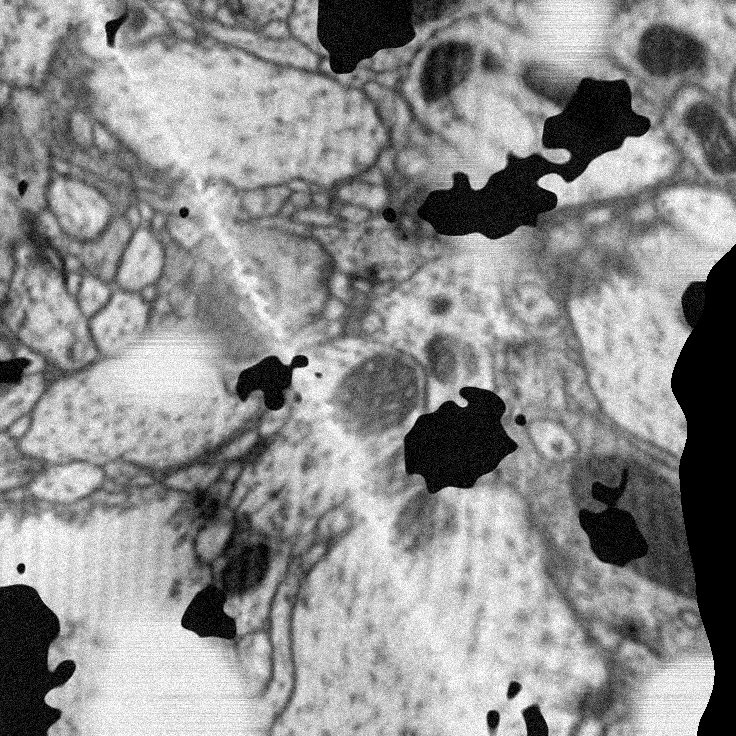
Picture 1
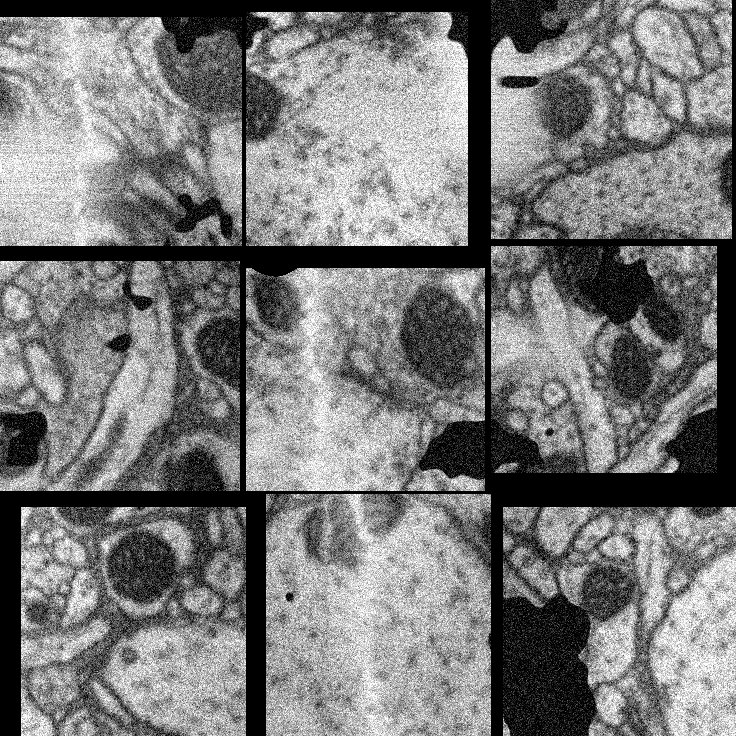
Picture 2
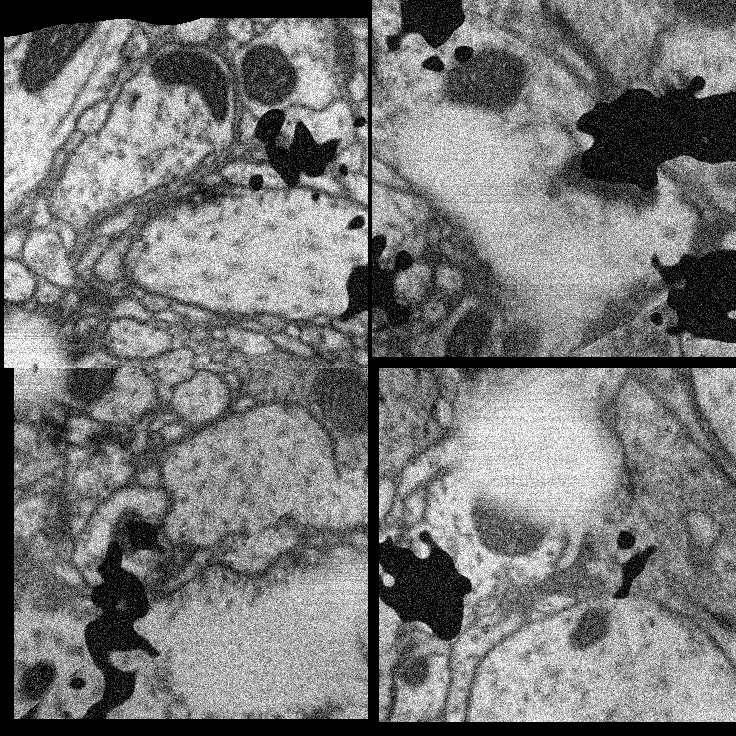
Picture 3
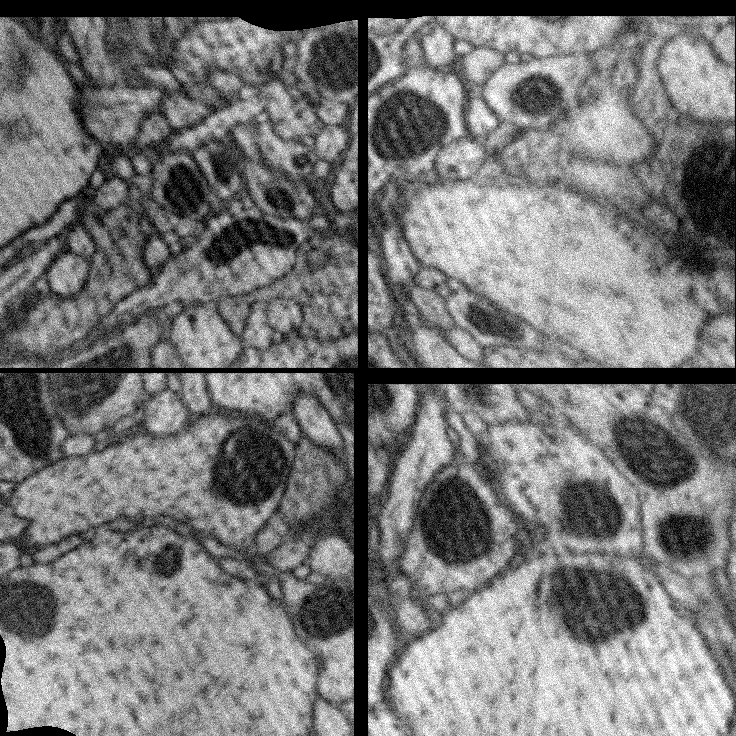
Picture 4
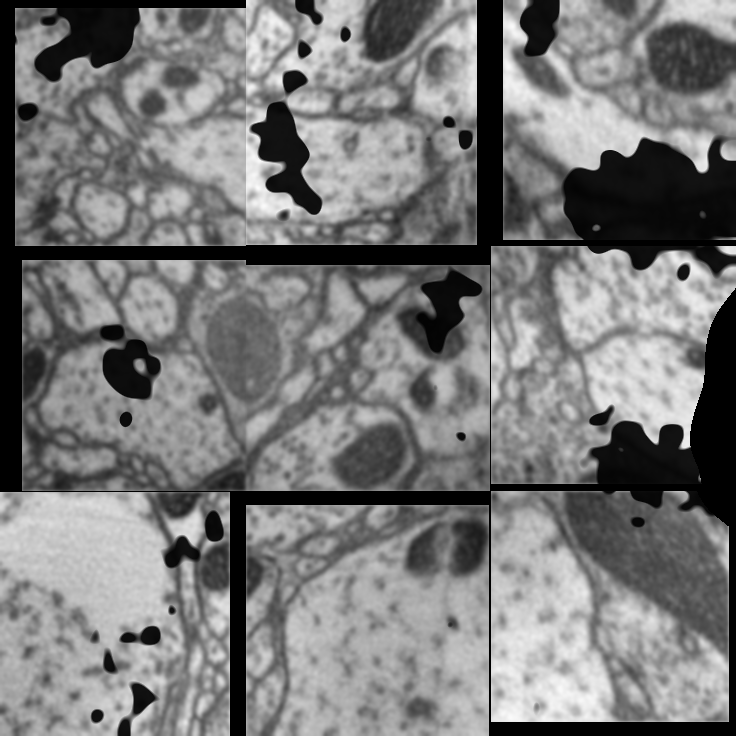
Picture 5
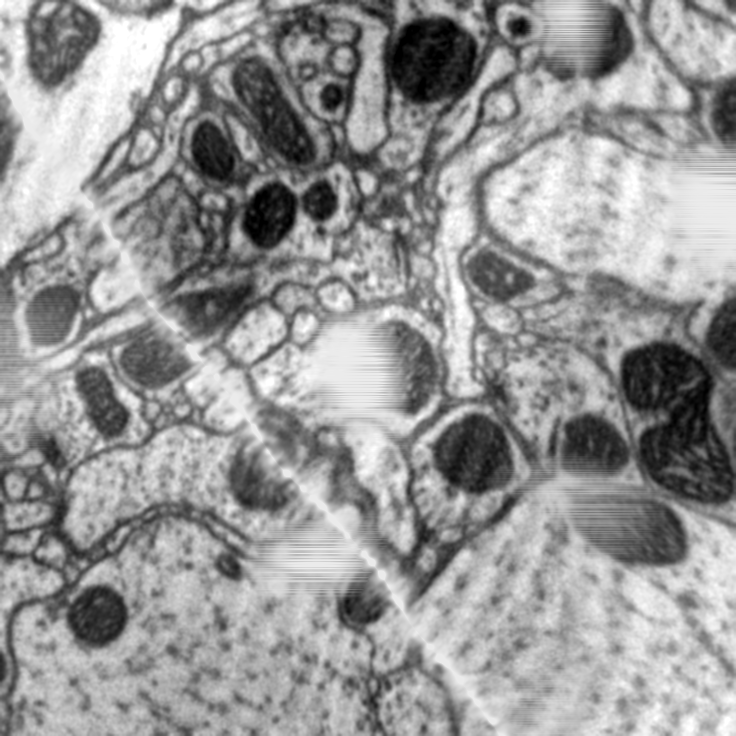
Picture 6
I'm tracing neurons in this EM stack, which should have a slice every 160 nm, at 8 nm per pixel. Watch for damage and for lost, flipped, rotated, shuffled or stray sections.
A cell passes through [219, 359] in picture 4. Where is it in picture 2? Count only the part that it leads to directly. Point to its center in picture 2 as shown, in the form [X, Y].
[662, 36]

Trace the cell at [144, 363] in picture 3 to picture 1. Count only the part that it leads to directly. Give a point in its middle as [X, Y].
[104, 258]

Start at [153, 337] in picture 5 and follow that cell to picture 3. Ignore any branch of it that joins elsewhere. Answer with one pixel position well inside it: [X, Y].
[201, 399]

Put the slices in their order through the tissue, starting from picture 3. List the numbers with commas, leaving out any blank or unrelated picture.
3, 1, 5, 2, 4, 6

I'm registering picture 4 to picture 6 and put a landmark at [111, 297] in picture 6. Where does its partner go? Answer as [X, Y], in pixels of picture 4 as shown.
[76, 306]

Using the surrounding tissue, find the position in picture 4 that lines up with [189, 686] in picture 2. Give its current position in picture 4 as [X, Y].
[413, 224]

